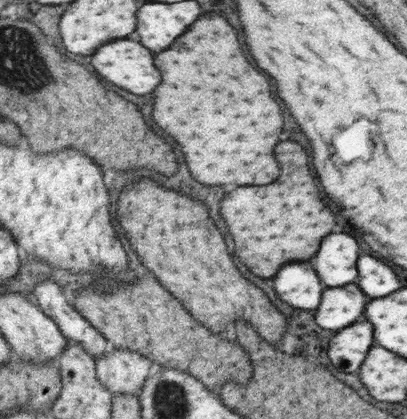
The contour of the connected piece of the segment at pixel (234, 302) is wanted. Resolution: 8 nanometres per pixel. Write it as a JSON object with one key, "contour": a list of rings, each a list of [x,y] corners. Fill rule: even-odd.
{"contour":[[[140,179],[122,191],[120,217],[124,219],[128,237],[132,237],[130,241],[140,251],[144,263],[178,299],[184,301],[186,307],[192,309],[196,317],[202,319],[208,329],[225,335],[230,321],[244,319],[256,326],[274,346],[282,348],[289,329],[288,316],[262,287],[238,269],[224,233],[212,219],[204,201],[166,189],[154,179]]]}

